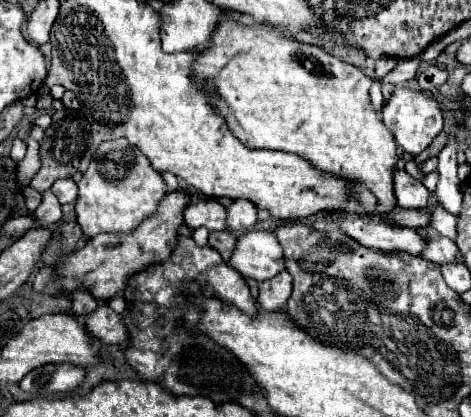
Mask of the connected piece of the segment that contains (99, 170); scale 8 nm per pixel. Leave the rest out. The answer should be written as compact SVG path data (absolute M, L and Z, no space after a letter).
M124 139L104 141L96 149L86 173L78 181L78 199L76 199L78 225L88 237L94 237L98 233L130 233L136 225L140 225L144 217L156 211L156 205L160 203L164 195L166 195L166 183L162 175L152 169L150 161L134 145L128 145L128 141Z

